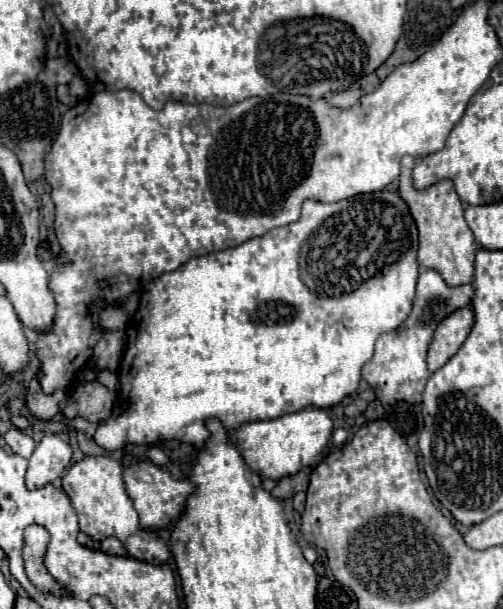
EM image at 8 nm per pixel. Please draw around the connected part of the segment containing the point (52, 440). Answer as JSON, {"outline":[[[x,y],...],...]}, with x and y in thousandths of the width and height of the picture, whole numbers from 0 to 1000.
{"outline":[[[89,716],[66,749],[58,752],[58,768],[50,778],[50,795],[58,805],[74,805],[82,798],[105,795],[125,782],[133,765],[141,762],[141,732],[125,726],[117,716]]]}

